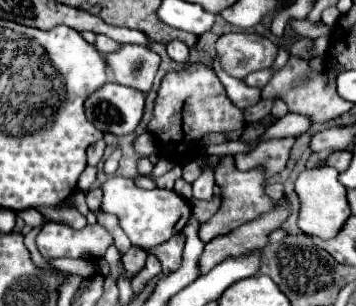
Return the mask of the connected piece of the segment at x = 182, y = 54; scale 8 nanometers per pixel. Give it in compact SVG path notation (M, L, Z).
M173 40L173 42L167 44L167 54L169 54L171 60L175 60L179 64L185 64L187 58L189 58L189 48L181 40Z

